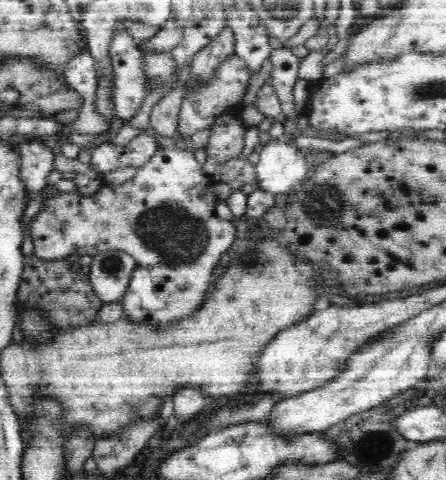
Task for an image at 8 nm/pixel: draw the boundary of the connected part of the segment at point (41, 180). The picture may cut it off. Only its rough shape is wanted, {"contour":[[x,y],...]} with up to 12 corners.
{"contour":[[41,140],[20,145],[27,191],[43,191],[54,152]]}

